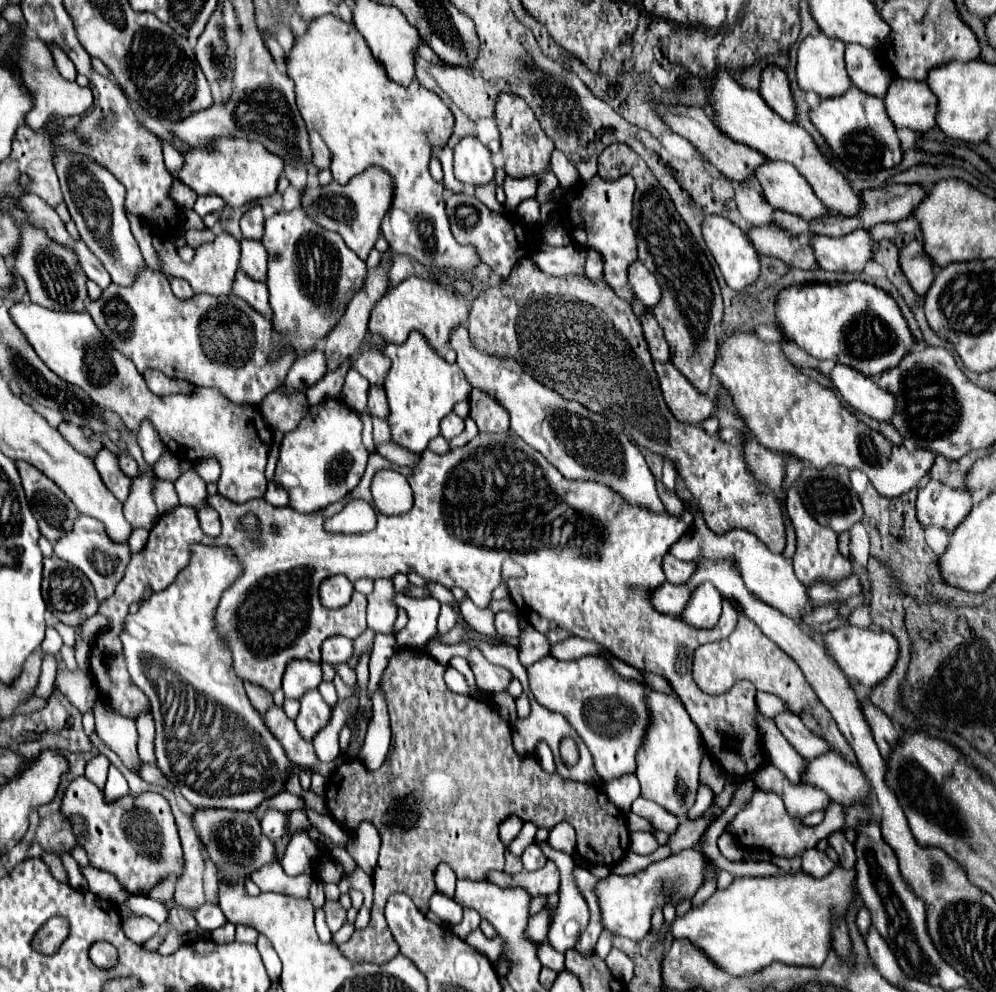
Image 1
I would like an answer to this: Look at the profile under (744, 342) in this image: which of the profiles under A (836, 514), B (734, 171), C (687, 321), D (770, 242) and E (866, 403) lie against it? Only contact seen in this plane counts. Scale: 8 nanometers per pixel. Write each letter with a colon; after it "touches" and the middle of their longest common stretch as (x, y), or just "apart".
A: touches (830, 464)
B: apart
C: touches (714, 360)
D: apart
E: touches (841, 399)

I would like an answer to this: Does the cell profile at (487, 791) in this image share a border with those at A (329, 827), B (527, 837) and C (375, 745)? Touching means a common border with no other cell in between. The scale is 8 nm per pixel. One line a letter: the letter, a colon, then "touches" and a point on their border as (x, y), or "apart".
A: touches (339, 823)
B: touches (532, 822)
C: touches (386, 706)

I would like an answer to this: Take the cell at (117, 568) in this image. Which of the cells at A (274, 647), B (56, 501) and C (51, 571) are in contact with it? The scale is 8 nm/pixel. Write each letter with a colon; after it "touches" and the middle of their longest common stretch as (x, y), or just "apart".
A: touches (119, 581)
B: touches (69, 531)
C: touches (83, 572)

